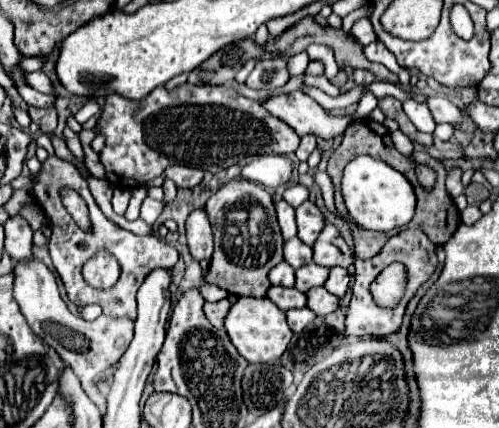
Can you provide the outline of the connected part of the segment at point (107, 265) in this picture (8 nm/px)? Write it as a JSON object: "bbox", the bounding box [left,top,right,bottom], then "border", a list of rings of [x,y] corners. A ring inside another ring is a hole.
{"bbox":[83,251,121,287],"border":[[[105,251],[97,253],[83,269],[85,281],[89,281],[89,285],[93,285],[93,287],[113,287],[117,283],[119,273],[121,273],[121,269],[119,269],[115,257],[111,257]]]}

